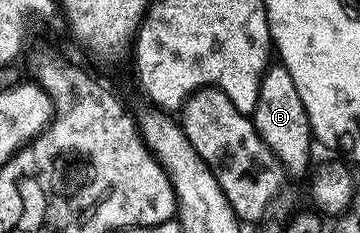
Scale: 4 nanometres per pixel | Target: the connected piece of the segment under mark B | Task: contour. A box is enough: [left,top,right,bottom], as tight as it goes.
[253,64,313,171]

